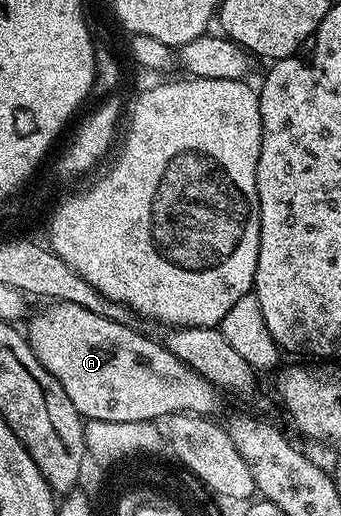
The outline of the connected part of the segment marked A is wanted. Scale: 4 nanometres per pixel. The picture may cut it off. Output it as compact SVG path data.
M53 301L45 306L48 306L45 310L38 311L36 315L33 313L27 319L26 337L34 356L38 356L46 372L50 372L54 380L66 388L66 396L70 396L70 404L74 404L81 418L94 421L156 422L170 414L215 415L217 388L186 363L180 362L179 357L168 351L160 340L147 338L132 326L116 323L78 304Z

